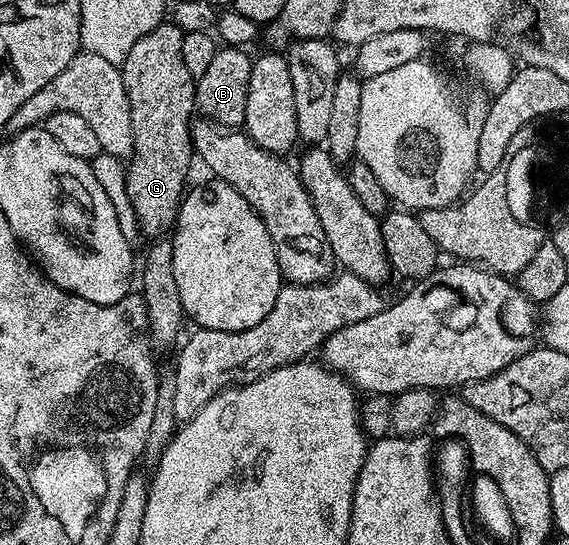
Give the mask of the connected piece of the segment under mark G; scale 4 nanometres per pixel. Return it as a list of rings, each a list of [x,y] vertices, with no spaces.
[[[162,24],[157,26],[143,40],[138,40],[135,48],[127,52],[127,60],[120,67],[123,88],[129,101],[131,132],[133,133],[133,153],[127,162],[125,172],[126,192],[130,200],[130,210],[137,218],[137,229],[146,239],[162,237],[172,231],[177,220],[177,208],[186,193],[185,177],[189,165],[195,159],[193,149],[193,128],[197,83],[183,64],[183,33],[179,26]]]

